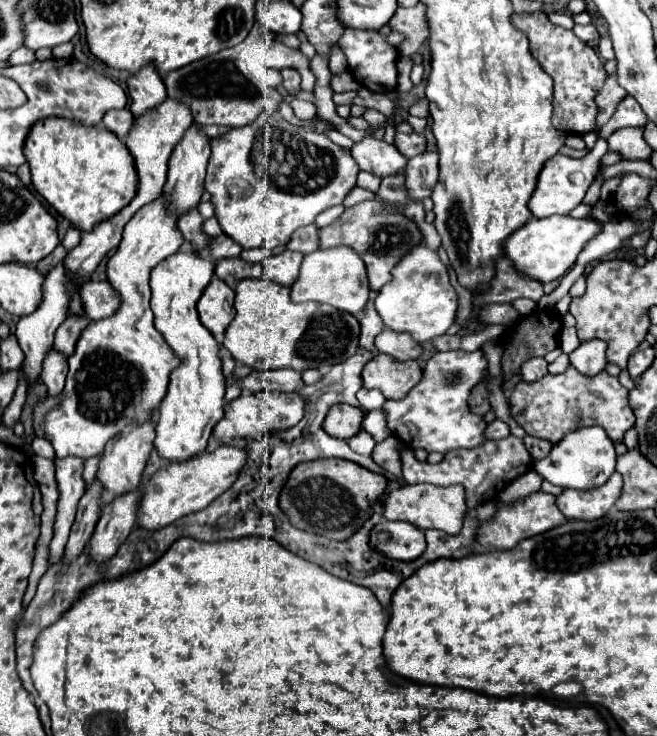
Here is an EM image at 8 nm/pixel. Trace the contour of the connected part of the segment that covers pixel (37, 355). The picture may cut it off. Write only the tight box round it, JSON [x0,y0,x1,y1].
[15,265,71,387]

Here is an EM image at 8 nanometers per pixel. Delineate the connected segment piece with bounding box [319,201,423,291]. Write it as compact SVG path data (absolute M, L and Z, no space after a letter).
M363 201L351 209L345 209L343 215L329 227L319 229L321 249L335 245L347 245L365 261L369 285L373 291L379 291L387 281L391 281L391 269L417 245L423 243L423 233L417 223L403 213L387 213L379 201Z

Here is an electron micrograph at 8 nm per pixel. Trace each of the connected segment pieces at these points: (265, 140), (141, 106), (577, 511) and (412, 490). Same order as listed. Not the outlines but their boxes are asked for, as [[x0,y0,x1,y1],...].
[[205,113,359,251],[127,65,167,117],[557,471,623,521],[381,485,467,533]]

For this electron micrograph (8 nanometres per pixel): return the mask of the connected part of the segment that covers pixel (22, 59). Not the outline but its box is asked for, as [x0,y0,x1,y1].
[8,46,36,65]

